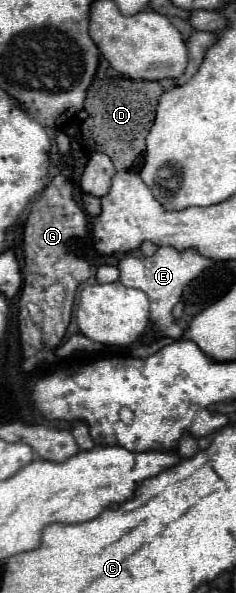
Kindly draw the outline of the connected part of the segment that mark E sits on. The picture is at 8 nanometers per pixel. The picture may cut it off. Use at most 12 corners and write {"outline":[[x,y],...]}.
{"outline":[[162,246],[124,254],[118,282],[144,290],[156,336],[182,336],[172,318],[182,290],[212,258]]}

